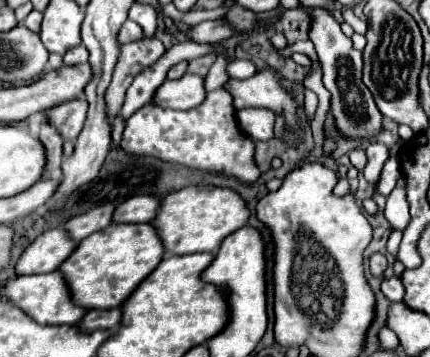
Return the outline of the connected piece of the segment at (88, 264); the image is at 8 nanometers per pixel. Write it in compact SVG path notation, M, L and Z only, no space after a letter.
M113 223L109 229L79 241L71 257L67 257L59 267L71 301L83 309L119 307L141 283L141 279L145 279L163 259L163 245L157 239L159 237L149 223Z

